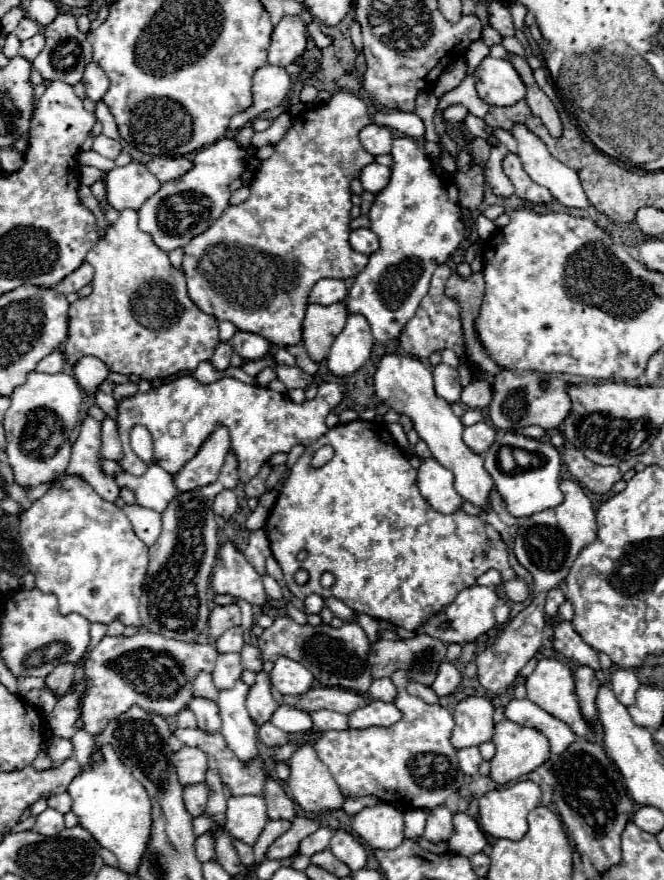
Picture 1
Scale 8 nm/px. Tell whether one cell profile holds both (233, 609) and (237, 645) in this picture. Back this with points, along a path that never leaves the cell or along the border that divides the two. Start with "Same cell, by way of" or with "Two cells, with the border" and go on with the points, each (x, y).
Two cells, with the border (214, 641), (221, 637), (221, 635), (223, 635), (223, 633), (225, 633), (227, 629), (231, 629), (231, 627), (236, 627), (237, 625), (241, 626)

